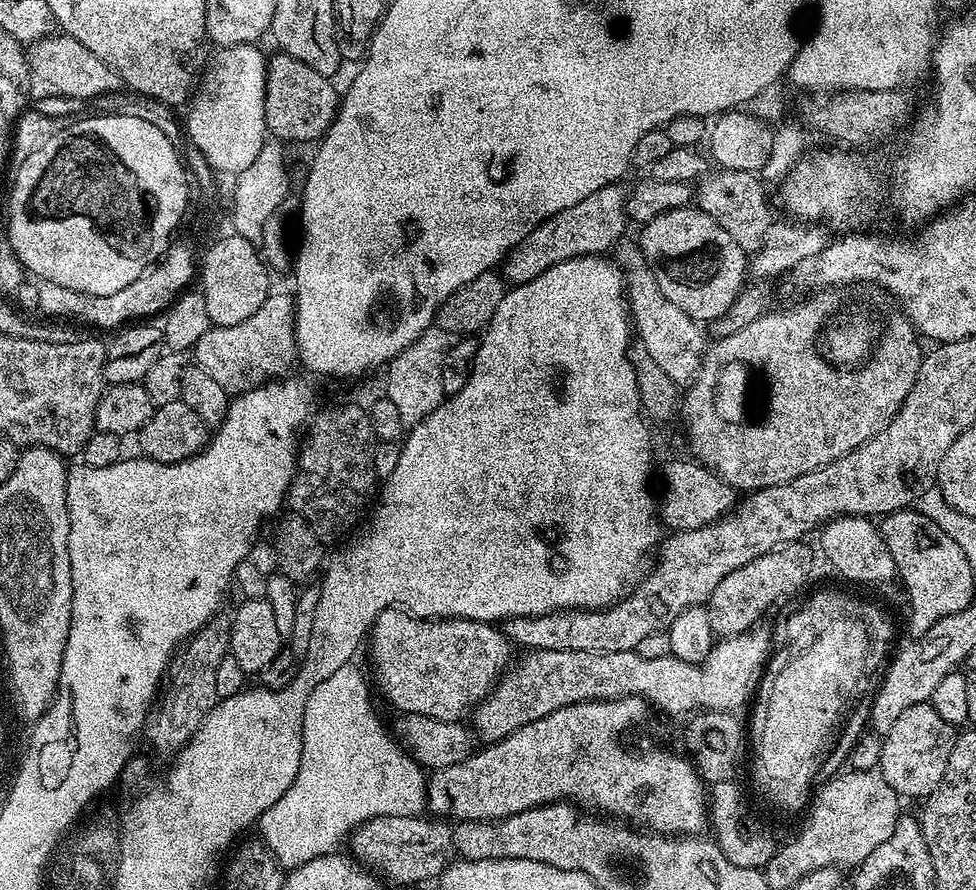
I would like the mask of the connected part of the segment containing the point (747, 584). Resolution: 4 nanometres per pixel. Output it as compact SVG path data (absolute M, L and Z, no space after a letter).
M804 542L783 544L762 554L762 558L754 558L754 562L746 562L746 566L738 566L738 570L730 570L714 586L714 594L710 594L706 605L713 633L720 638L742 634L761 623L760 615L767 608L774 607L783 596L794 595L812 572L812 552L806 545Z

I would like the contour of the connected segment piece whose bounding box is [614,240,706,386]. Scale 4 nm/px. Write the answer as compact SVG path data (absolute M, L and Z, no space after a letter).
M630 240L617 245L614 259L624 275L626 303L630 311L630 320L639 343L646 346L646 354L670 376L677 386L691 381L700 369L706 351L706 332L697 321L692 320L674 302L658 289L657 280L652 276L648 261L639 245Z

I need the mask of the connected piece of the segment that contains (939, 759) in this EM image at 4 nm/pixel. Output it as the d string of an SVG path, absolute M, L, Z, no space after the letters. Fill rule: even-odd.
M932 703L910 706L910 710L902 710L898 722L894 722L894 726L883 733L882 758L878 771L897 796L927 797L942 774L946 774L946 762L957 735L957 729L950 722L938 718L938 710L934 710Z

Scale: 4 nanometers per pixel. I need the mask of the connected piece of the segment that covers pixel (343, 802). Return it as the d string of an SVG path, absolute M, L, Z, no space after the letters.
M355 663L342 666L342 670L334 670L330 678L314 686L302 718L302 758L298 762L298 774L294 782L290 782L290 790L260 815L259 839L280 863L281 869L291 870L319 856L335 853L345 837L370 818L419 816L425 811L425 769L390 734L388 737L376 718L368 686L356 667Z

